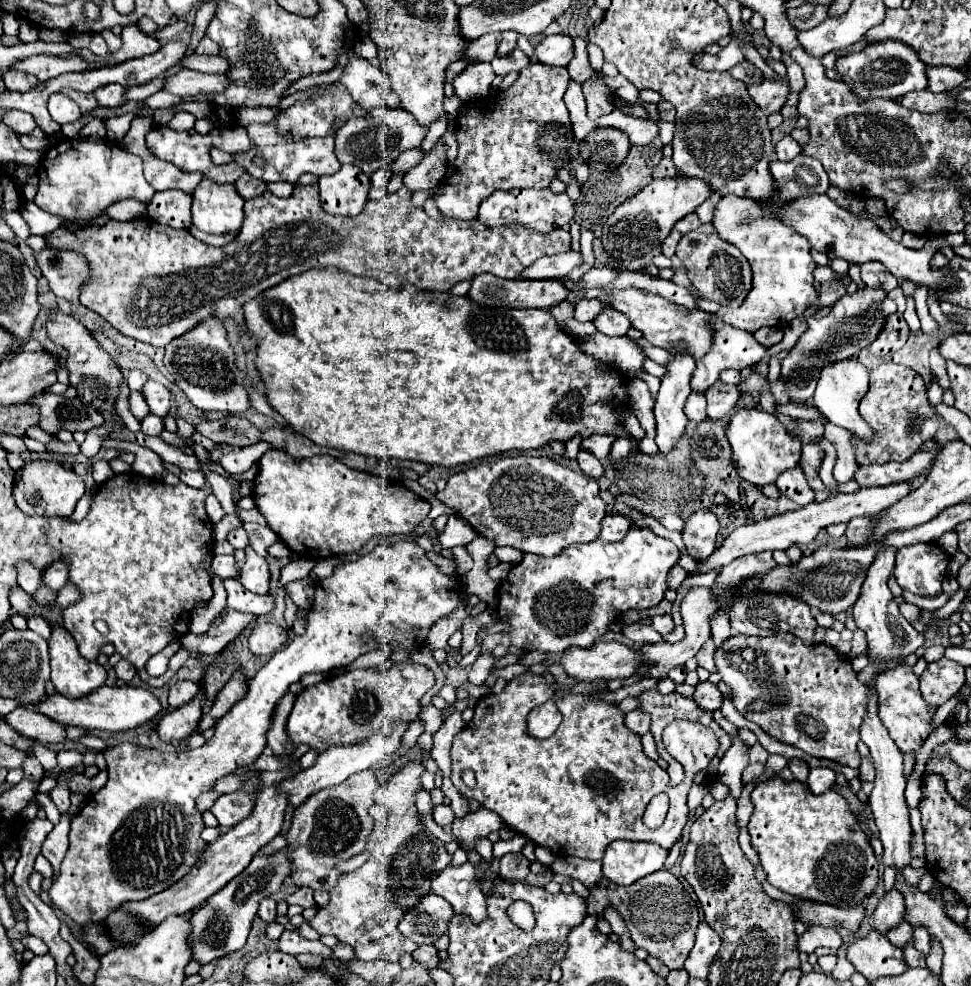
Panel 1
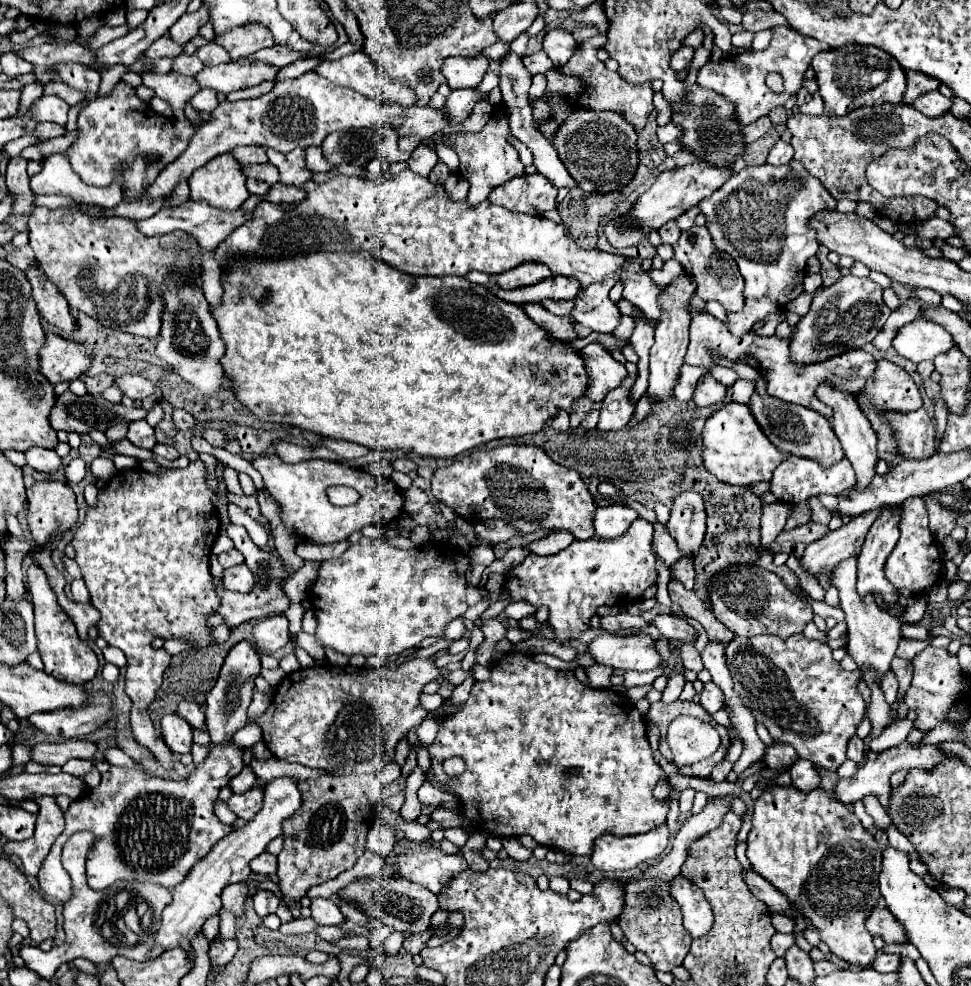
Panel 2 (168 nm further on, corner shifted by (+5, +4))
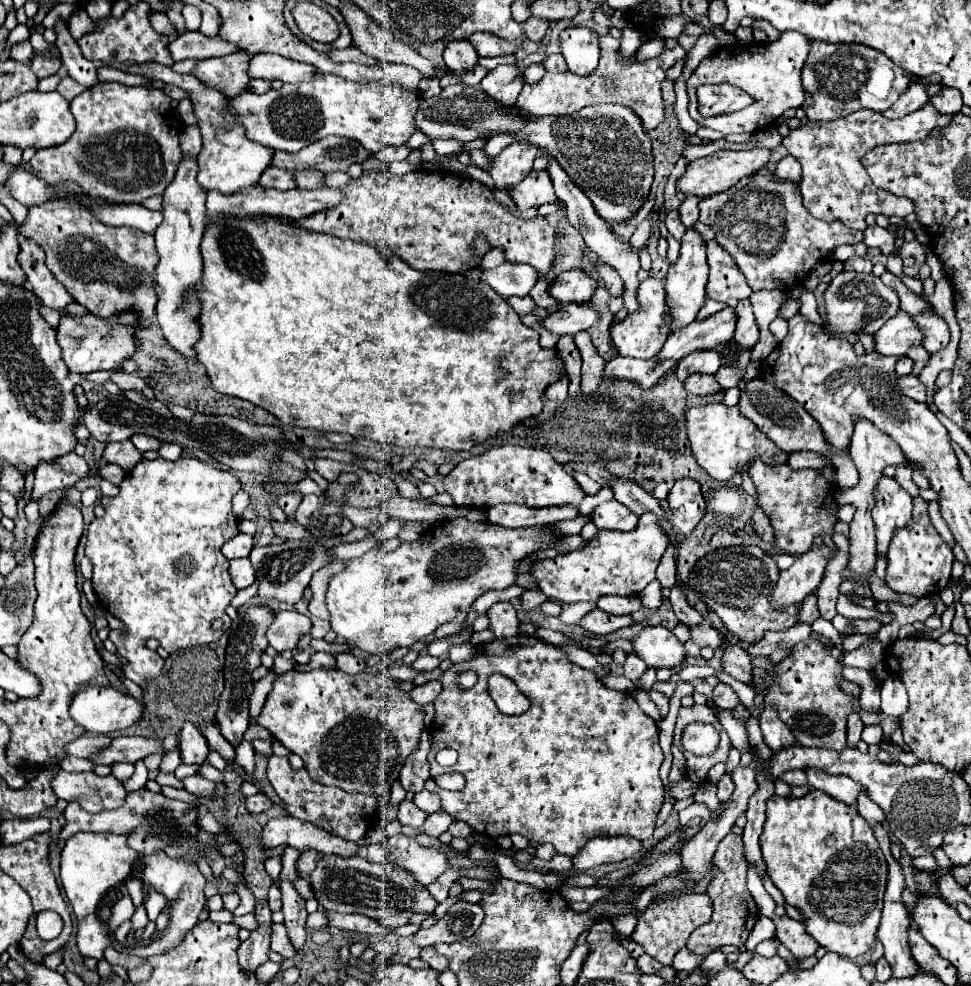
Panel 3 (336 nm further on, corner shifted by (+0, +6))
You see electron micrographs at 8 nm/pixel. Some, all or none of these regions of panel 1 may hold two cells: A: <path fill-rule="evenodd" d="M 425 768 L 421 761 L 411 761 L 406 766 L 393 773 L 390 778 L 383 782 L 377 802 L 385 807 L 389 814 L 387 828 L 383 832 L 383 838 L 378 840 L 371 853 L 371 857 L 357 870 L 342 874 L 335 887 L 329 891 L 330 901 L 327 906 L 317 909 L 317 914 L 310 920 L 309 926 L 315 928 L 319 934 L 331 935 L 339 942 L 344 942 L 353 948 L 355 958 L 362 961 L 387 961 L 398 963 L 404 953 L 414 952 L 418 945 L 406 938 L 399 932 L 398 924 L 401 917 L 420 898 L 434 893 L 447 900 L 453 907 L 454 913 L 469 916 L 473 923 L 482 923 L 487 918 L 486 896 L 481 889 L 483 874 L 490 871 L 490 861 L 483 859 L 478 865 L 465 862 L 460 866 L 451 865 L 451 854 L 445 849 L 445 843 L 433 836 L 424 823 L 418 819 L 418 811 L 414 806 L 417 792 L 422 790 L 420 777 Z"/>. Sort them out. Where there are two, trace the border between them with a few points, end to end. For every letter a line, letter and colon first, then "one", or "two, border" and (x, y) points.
A: two, border (450, 866), (444, 867), (432, 879), (430, 887), (432, 892)

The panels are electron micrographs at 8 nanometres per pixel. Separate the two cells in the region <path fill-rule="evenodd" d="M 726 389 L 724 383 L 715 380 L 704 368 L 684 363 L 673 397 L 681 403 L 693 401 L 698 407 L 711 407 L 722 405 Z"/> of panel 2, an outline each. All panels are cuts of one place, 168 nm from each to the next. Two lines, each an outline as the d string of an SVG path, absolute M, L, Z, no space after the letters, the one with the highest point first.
M684 363L680 373L679 384L675 388L673 397L681 403L693 401L696 385L705 372L704 368L693 367Z
M705 372L696 385L693 403L698 407L722 405L727 393L726 389L724 383L720 383L712 374Z

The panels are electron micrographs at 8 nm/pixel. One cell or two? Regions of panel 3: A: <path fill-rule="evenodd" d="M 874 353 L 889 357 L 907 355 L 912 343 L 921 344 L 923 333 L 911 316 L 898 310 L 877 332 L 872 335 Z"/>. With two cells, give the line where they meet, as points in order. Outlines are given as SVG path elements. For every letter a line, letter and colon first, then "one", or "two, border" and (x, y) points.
A: one

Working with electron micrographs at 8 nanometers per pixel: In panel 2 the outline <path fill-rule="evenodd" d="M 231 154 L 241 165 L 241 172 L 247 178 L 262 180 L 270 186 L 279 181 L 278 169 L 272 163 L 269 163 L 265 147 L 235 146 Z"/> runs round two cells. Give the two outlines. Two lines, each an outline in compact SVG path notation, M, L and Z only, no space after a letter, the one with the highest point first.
M254 145L235 146L231 154L240 165L269 163L265 147Z
M272 163L264 164L246 164L241 165L241 172L247 178L255 178L255 180L262 180L267 182L267 185L272 186L279 181L279 172Z

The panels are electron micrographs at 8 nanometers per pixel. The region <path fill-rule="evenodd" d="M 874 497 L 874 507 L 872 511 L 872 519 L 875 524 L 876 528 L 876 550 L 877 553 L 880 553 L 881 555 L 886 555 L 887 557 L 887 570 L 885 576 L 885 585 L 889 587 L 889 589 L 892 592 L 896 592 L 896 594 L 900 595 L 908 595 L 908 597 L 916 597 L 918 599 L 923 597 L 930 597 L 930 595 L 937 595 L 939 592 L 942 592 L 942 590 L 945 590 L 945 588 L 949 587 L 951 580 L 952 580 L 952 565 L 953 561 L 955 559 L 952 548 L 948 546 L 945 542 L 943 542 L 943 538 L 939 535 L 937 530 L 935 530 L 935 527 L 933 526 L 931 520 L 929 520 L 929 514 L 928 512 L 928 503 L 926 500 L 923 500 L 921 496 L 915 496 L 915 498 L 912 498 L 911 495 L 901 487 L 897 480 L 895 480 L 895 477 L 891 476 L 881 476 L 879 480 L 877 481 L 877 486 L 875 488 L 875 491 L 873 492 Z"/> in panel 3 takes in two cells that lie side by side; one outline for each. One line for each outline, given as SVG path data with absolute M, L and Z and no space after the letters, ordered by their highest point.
M883 475L877 481L873 497L876 550L886 555L895 531L905 527L912 517L912 496L898 484L895 477Z
M921 496L912 498L912 517L905 527L895 531L886 554L885 585L896 594L918 599L937 595L949 587L955 559L952 548L943 542L943 538L929 520L927 506L928 503Z

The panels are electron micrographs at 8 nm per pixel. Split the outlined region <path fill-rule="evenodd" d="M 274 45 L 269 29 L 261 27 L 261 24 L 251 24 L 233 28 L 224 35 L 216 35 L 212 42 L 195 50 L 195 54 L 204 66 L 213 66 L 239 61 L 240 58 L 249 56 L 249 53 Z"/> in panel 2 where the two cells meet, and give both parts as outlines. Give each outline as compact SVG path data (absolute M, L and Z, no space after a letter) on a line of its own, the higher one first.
M261 24L233 28L224 35L216 35L213 42L225 48L231 61L239 61L240 58L249 56L249 53L275 45L269 29L261 27Z
M208 42L195 51L196 56L203 62L204 66L213 66L231 61L231 56L217 42Z

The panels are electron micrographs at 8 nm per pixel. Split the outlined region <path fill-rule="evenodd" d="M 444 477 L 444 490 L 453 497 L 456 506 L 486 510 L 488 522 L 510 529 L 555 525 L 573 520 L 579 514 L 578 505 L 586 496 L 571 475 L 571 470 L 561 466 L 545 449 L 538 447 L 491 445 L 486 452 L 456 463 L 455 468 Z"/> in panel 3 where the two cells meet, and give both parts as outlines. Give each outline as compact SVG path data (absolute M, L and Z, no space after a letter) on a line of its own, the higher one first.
M491 445L478 456L455 464L444 476L444 490L453 497L456 506L488 510L498 504L525 505L546 508L554 505L578 506L585 498L571 470L554 461L545 449L512 445Z
M498 504L486 510L488 522L510 529L555 525L573 520L578 514L579 507L575 505L529 508L525 505Z

